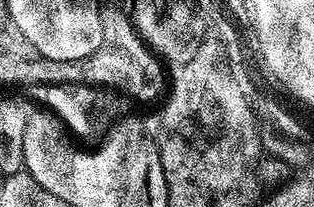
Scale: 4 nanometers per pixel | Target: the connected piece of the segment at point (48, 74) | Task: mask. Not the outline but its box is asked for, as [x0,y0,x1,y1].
[16,25,168,103]

